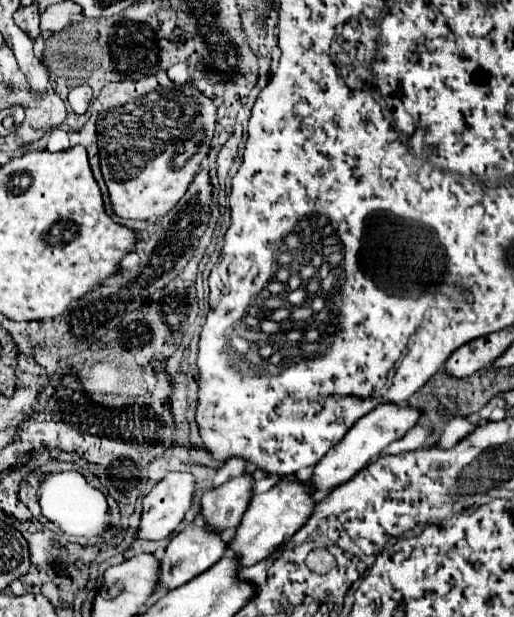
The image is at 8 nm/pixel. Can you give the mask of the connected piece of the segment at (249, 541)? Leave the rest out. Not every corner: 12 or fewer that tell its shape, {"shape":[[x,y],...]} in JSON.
{"shape":[[309,483],[253,495],[227,547],[239,567],[267,559],[307,521]]}

